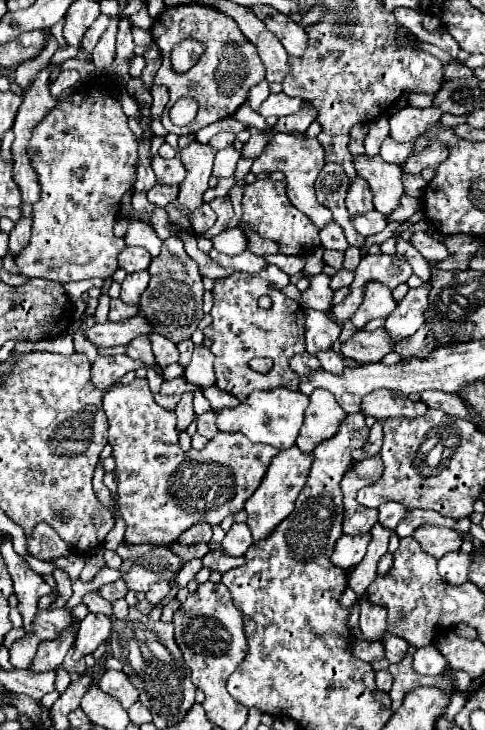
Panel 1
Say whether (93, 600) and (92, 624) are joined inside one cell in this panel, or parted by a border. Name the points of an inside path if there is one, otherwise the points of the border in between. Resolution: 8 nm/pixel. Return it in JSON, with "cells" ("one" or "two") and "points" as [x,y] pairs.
{"cells":"two","points":[[90,612],[96,614],[105,614],[113,619]]}

